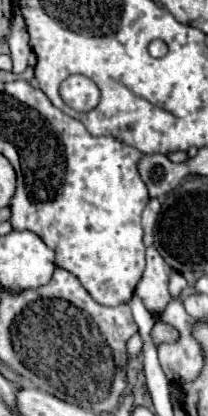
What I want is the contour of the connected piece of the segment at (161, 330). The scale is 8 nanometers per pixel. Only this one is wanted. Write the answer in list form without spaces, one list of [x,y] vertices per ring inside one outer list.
[[[154,316],[154,328],[152,328],[150,336],[152,336],[152,340],[154,340],[154,346],[158,346],[158,344],[162,344],[162,342],[172,344],[174,340],[178,340],[180,334],[178,334],[178,330],[176,330],[174,326],[162,324],[160,316]]]

